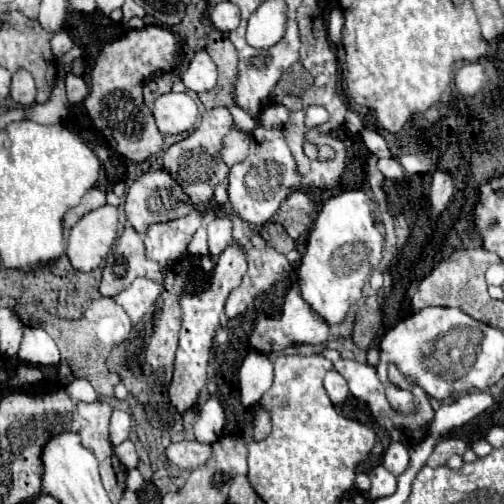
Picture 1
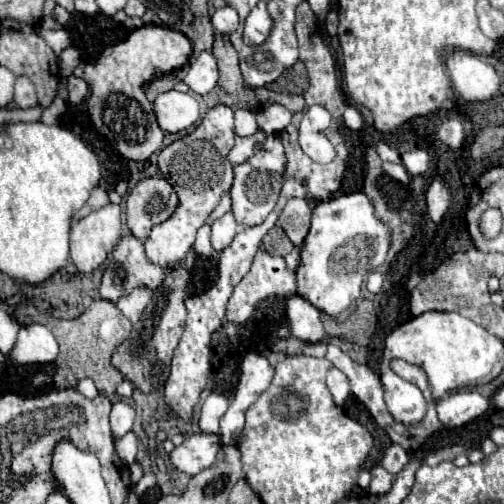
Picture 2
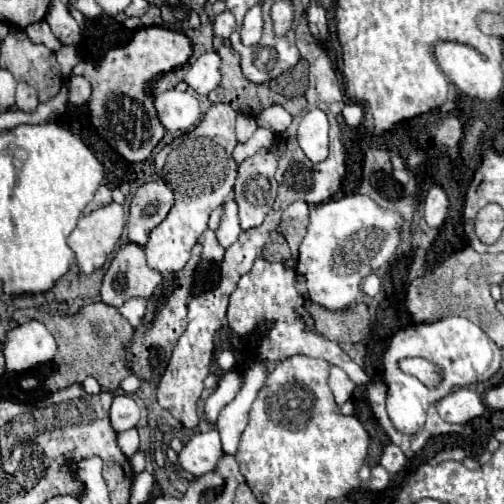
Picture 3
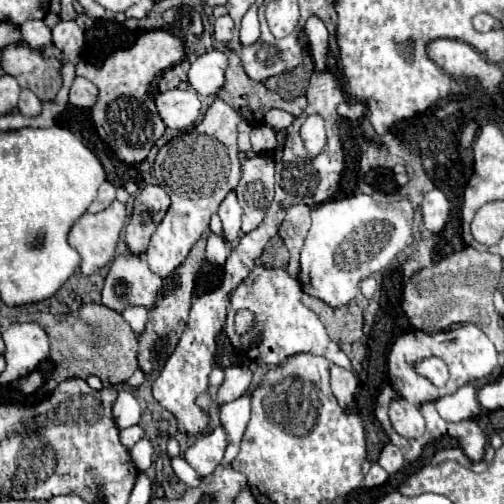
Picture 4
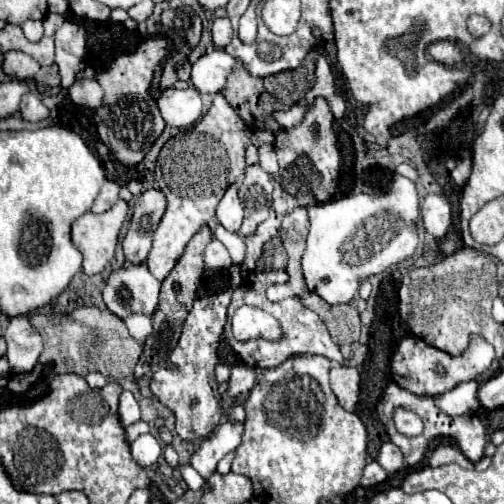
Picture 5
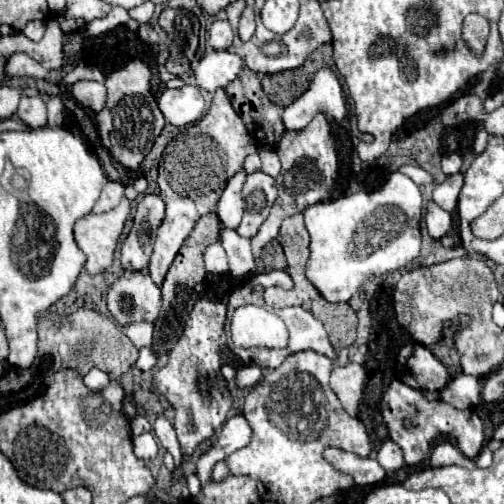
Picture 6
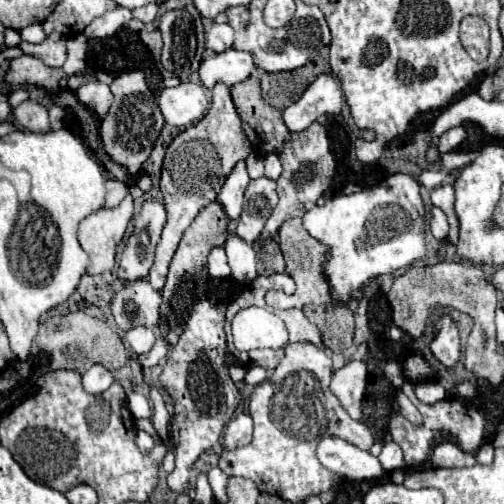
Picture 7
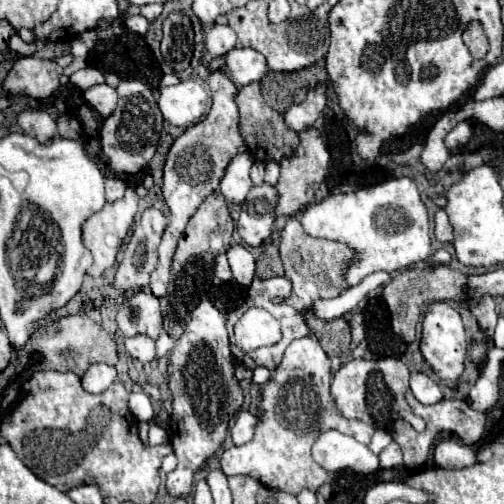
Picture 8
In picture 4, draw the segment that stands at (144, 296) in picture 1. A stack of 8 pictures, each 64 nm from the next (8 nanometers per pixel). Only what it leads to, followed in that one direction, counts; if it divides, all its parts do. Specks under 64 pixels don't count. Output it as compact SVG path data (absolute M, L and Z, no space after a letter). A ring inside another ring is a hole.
M132 306L132 308L126 308L126 310L122 312L122 316L124 316L124 320L130 324L130 328L132 328L136 334L140 334L140 332L144 330L144 326L146 326L148 310L146 310L146 308L140 308L140 306Z

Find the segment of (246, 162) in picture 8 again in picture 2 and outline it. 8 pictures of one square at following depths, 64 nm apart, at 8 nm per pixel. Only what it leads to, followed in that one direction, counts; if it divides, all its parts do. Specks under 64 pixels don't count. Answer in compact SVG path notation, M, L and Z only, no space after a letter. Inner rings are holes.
M226 212L222 218L214 220L212 222L212 246L214 246L214 250L222 252L232 242L236 232L238 232L238 222L234 220L232 212Z

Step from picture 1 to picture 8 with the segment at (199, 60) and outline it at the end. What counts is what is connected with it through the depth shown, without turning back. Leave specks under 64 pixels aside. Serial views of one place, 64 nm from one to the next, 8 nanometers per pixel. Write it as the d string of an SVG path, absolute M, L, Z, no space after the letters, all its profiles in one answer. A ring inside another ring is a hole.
M242 48L242 50L230 50L228 54L222 56L224 62L216 70L228 72L234 84L250 84L256 80L262 80L262 76L268 72L266 60L262 54L258 54L252 48Z

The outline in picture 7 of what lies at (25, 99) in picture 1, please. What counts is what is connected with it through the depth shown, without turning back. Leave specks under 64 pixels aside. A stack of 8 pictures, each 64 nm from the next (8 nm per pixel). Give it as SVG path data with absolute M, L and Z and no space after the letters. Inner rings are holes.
M24 100L22 104L18 104L14 108L14 116L24 128L28 128L32 132L48 132L50 130L46 108L34 100Z

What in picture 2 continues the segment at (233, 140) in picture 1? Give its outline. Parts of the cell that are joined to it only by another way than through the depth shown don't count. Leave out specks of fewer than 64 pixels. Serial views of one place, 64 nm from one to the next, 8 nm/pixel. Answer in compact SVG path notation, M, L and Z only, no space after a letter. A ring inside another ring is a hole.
M258 130L258 132L256 132L254 136L250 136L250 138L236 136L234 140L236 140L236 142L234 142L234 146L230 148L230 152L228 152L228 160L230 160L230 164L242 164L244 160L248 160L248 158L252 156L254 146L264 140L264 132Z

